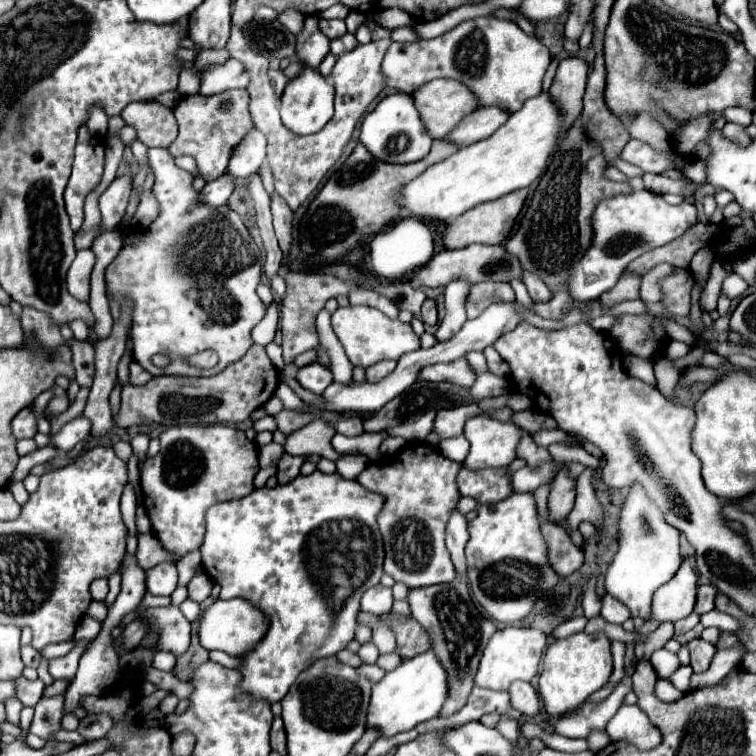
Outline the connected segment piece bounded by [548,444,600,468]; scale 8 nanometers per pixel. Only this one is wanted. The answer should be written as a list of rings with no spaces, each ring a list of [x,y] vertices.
[[[552,444],[552,446],[548,446],[548,450],[560,462],[580,462],[580,464],[592,466],[592,468],[598,468],[598,464],[600,464],[600,460],[590,456],[584,448],[570,448],[570,446],[562,446],[562,444]]]

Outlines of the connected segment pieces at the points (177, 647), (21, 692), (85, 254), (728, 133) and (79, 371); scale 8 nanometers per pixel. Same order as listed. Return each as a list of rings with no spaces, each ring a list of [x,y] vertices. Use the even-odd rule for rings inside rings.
[[[169,605],[166,608],[150,608],[142,614],[148,620],[150,632],[160,632],[156,650],[170,650],[174,654],[186,652],[190,644],[190,622],[184,618],[180,608]]]
[[[20,676],[16,680],[16,692],[18,692],[18,700],[24,704],[24,706],[36,706],[38,700],[42,698],[42,692],[44,692],[44,682],[38,678],[38,680],[26,680],[24,676]]]
[[[78,250],[76,260],[72,262],[68,270],[68,292],[78,298],[80,302],[90,300],[90,272],[94,268],[94,252],[88,250]]]
[[[730,122],[724,124],[722,136],[732,138],[732,142],[738,142],[738,146],[748,146],[752,142],[752,138],[746,134],[744,126],[740,126],[740,124],[730,124]]]
[[[72,338],[71,351],[75,368],[75,380],[80,386],[91,388],[94,377],[94,348],[89,342],[80,343]]]

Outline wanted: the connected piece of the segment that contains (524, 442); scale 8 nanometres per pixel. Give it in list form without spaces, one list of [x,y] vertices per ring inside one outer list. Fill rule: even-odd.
[[[524,432],[520,444],[518,444],[518,458],[524,458],[528,462],[530,468],[538,468],[544,462],[552,462],[552,456],[548,454],[546,448],[538,448],[532,440],[532,436],[528,436],[528,432]]]

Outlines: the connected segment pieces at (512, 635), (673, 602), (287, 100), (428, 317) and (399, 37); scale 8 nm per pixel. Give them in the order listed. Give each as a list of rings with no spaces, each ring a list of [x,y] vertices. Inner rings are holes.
[[[506,626],[504,630],[498,630],[488,646],[484,648],[480,668],[476,672],[474,684],[480,688],[490,688],[490,690],[508,690],[510,682],[524,680],[530,682],[534,674],[538,672],[540,658],[548,646],[548,636],[542,634],[540,630],[534,628],[516,628],[516,626]]]
[[[688,560],[682,562],[682,566],[678,568],[678,572],[674,574],[674,578],[664,584],[662,588],[656,590],[654,594],[654,604],[652,604],[652,620],[656,620],[658,624],[670,620],[670,622],[676,622],[680,618],[686,618],[692,614],[692,608],[694,608],[694,602],[696,602],[696,572],[692,568],[692,564]]]
[[[304,68],[294,80],[290,80],[280,98],[282,124],[294,134],[320,132],[334,114],[334,86],[316,70]]]
[[[426,300],[422,306],[422,314],[420,314],[424,324],[434,326],[438,322],[438,310],[436,310],[436,302],[434,300]]]
[[[404,26],[404,28],[392,30],[392,40],[396,40],[396,42],[412,42],[412,40],[416,40],[416,34],[412,32],[412,26]]]

